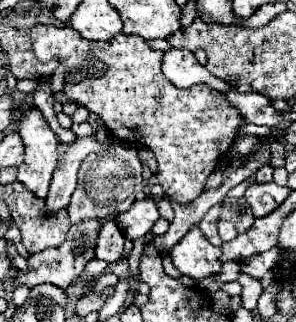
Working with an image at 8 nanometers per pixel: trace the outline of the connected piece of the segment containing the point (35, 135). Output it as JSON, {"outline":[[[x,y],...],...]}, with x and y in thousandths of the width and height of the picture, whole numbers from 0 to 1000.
{"outline":[[[115,326],[95,345],[68,351],[54,413],[74,425],[74,444],[81,444],[81,506],[61,519],[61,562],[81,568],[81,581],[101,587],[115,606],[149,618],[162,606],[162,575],[169,575],[169,556],[176,556],[176,531],[189,525],[189,500],[196,500],[196,475],[189,475],[196,425],[162,394],[149,357],[135,357],[135,339],[122,339]]]}

